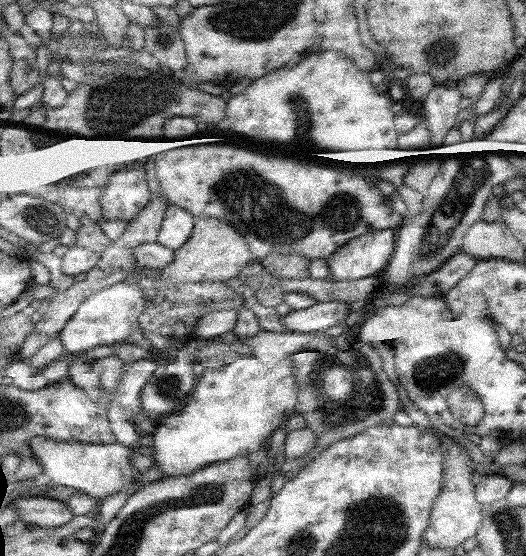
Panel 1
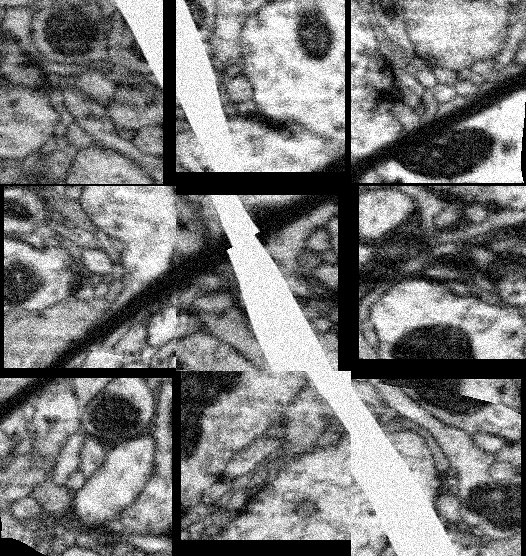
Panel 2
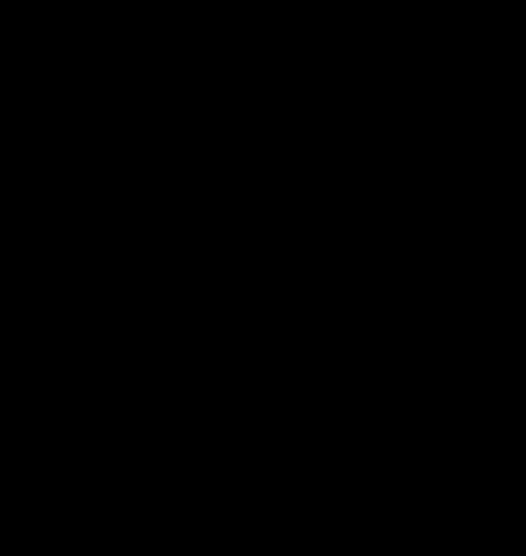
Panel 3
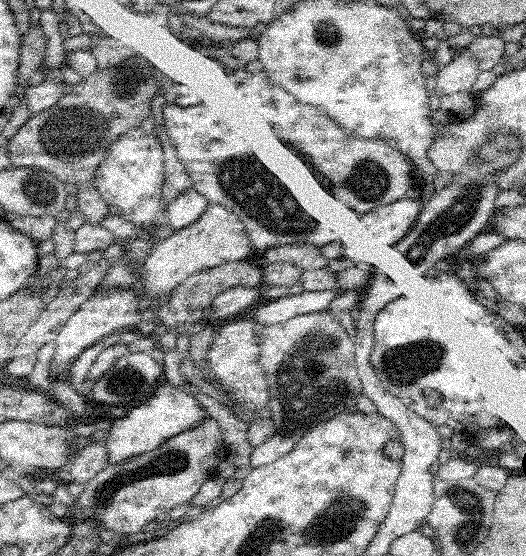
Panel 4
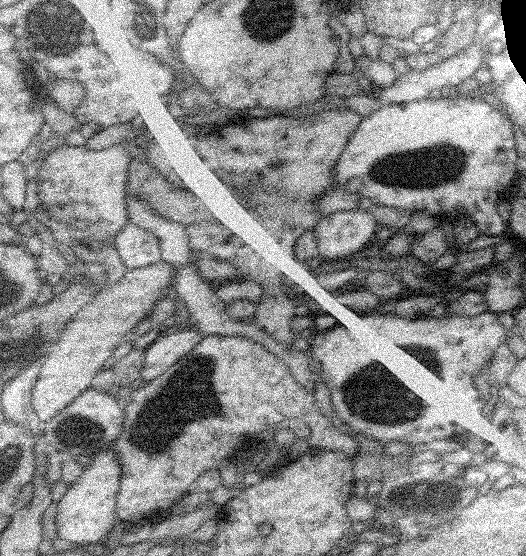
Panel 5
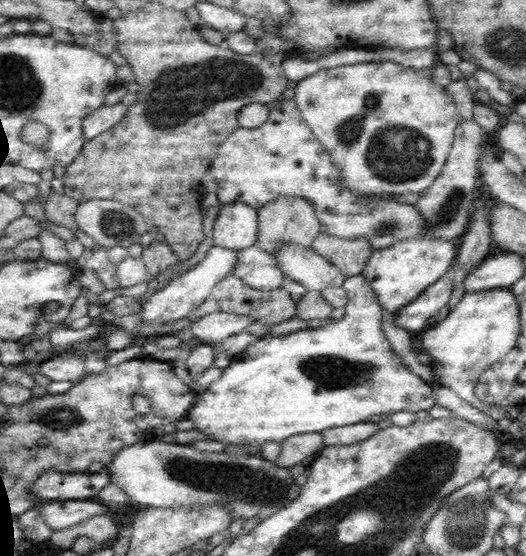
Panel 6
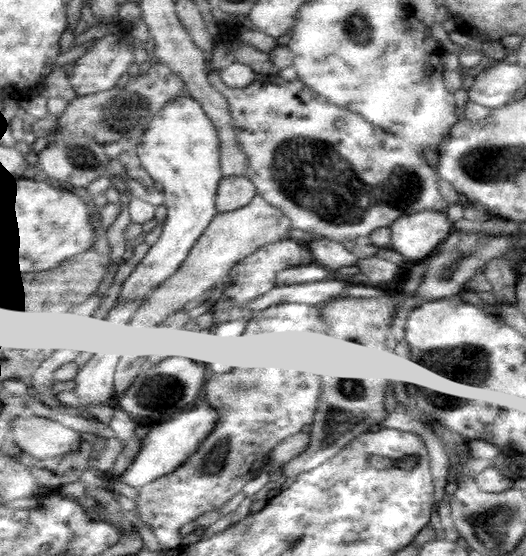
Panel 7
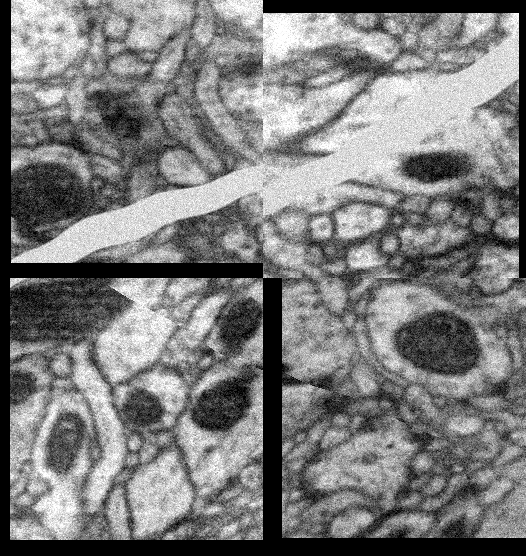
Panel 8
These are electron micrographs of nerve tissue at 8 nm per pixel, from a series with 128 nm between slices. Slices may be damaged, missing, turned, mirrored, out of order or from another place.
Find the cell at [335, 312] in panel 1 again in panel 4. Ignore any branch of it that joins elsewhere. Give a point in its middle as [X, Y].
[279, 312]

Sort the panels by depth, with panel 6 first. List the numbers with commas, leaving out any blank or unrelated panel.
6, 1, 4, 7, 2, 5, 8

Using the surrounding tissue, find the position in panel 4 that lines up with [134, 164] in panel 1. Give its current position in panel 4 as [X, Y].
[144, 146]

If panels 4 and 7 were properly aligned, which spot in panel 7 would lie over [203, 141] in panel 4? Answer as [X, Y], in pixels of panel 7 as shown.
[252, 124]

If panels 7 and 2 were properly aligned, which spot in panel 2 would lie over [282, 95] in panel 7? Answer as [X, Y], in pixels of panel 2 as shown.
[241, 128]

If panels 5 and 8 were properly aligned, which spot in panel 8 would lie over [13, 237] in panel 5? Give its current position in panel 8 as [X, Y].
[59, 146]

